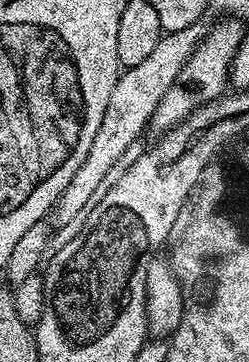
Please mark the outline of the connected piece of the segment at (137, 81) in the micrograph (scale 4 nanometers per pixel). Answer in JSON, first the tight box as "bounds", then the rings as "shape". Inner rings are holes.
{"bounds":[53,22,203,226],"shape":[[[198,22],[180,31],[165,33],[161,41],[157,41],[153,53],[149,53],[149,57],[145,57],[141,65],[126,68],[120,74],[118,81],[113,85],[113,93],[109,93],[109,105],[105,105],[105,117],[101,117],[101,125],[93,137],[93,145],[89,145],[89,153],[85,153],[81,169],[73,173],[73,181],[65,185],[65,193],[61,193],[59,202],[53,208],[53,219],[61,226],[69,226],[79,214],[82,216],[92,206],[93,200],[108,182],[107,174],[124,162],[129,145],[140,142],[140,136],[143,131],[145,133],[148,130],[161,97],[169,93],[169,85],[177,81],[177,73],[181,73],[185,61],[195,52],[195,46],[203,39],[203,26],[202,22]]]}

